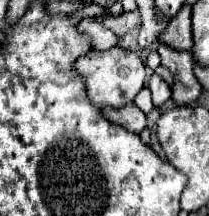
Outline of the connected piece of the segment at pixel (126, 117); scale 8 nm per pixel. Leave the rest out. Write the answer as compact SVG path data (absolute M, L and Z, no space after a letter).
M129 102L125 108L105 108L103 110L103 116L111 122L111 124L117 124L117 126L123 126L127 128L129 132L135 132L139 134L143 128L145 128L145 114L133 104Z

